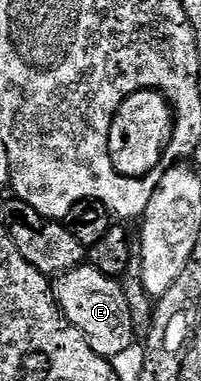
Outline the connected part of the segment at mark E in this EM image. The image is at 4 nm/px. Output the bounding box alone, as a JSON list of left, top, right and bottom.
[54,264,137,360]

